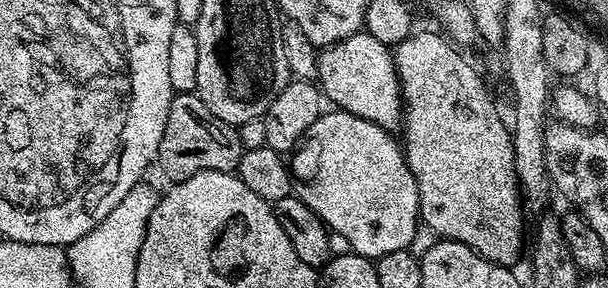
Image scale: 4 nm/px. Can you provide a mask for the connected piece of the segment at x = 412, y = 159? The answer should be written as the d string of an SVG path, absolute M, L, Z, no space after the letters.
M419 29L411 32L409 36L398 46L393 47L394 67L398 73L398 87L402 89L402 105L404 107L404 126L406 122L406 142L404 138L404 153L406 162L414 174L418 185L418 213L420 222L432 228L437 237L442 240L459 242L468 248L472 248L480 256L484 256L490 262L501 266L517 267L518 257L522 254L522 214L524 215L524 199L518 188L518 177L514 167L514 139L511 127L502 119L494 98L490 95L488 87L482 83L478 70L465 58L463 51L455 43L441 33L433 34L430 30Z

